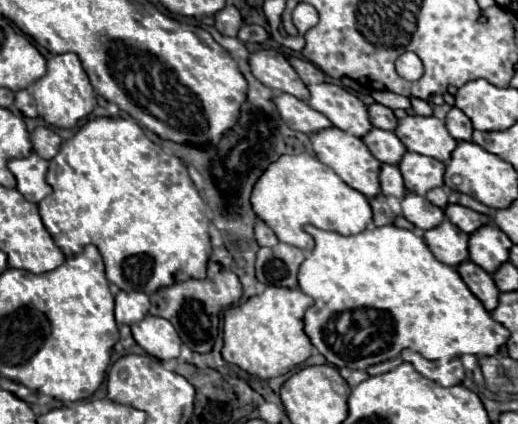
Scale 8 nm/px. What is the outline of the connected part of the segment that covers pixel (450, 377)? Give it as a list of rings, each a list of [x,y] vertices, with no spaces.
[[[404,349],[400,353],[400,357],[408,363],[414,365],[414,369],[424,375],[426,379],[432,379],[436,383],[440,383],[442,387],[452,387],[462,383],[464,379],[464,367],[460,363],[460,359],[452,359],[448,363],[438,363],[438,361],[428,361],[424,359],[420,353],[412,351],[412,349]]]

